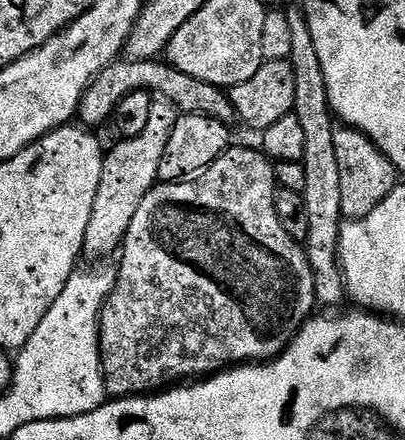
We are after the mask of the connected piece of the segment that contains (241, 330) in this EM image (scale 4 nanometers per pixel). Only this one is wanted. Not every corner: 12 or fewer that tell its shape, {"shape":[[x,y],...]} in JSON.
{"shape":[[274,164],[158,182],[101,311],[113,397],[277,358],[318,306]]}

